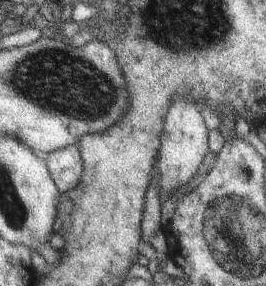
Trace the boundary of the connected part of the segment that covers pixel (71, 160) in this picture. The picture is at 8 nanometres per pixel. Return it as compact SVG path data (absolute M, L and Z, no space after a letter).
M76 144L67 145L48 153L46 166L59 193L67 194L73 189L83 173L83 161Z

